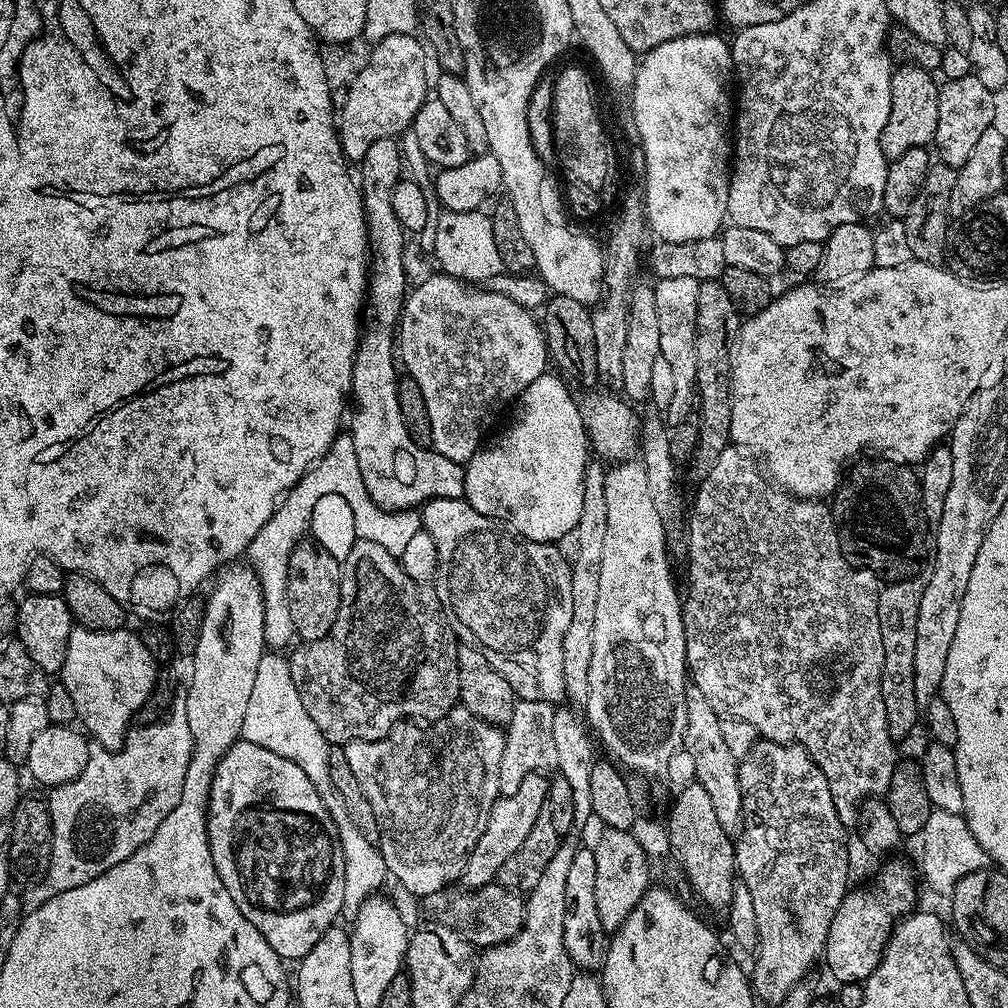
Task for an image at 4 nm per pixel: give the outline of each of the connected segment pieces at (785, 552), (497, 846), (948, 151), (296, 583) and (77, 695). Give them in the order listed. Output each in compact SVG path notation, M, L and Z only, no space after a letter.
M739 447L725 448L707 465L708 473L705 474L704 481L696 492L696 501L692 504L692 512L696 515L696 640L694 636L686 650L688 675L691 683L702 690L706 702L714 706L720 717L733 716L750 722L761 737L776 740L779 744L795 742L803 746L828 780L840 821L848 826L851 825L851 820L857 819L858 805L862 798L876 798L887 793L890 774L894 774L898 759L897 745L886 726L886 706L882 706L880 693L884 651L880 616L875 612L875 585L868 573L849 571L844 560L840 560L828 512L824 512L820 506L814 506L810 501L800 504L790 500L780 487L766 479L758 464L756 469L755 463L757 461Z
M543 775L527 776L522 780L522 786L513 796L501 796L493 804L488 819L488 828L482 834L478 846L468 859L468 865L464 867L462 884L465 889L475 890L493 883L499 877L502 870L502 862L526 842L526 834L534 830L534 822L538 822L538 814L546 807L548 802L548 780Z
M975 74L966 78L944 80L940 84L938 98L938 130L934 148L940 151L939 159L950 167L959 170L974 151L978 138L992 126L995 98L993 89L982 86Z
M301 542L292 552L288 567L288 601L290 618L294 621L296 636L301 641L322 638L334 626L340 609L341 561L315 542Z
M79 626L73 627L70 634L70 646L66 650L66 662L62 673L64 688L74 700L76 714L83 731L102 748L113 750L124 747L124 737L130 731L130 725L139 708L146 702L156 684L158 663L152 652L127 627L109 632L99 632Z

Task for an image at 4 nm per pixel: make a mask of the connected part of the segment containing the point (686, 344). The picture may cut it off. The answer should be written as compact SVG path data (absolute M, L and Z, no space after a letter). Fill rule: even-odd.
M694 278L657 279L654 284L654 300L658 302L658 346L660 356L666 358L674 377L674 398L666 410L669 425L680 424L688 416L688 403L693 403L698 374L698 358L694 354L696 315L698 314L698 286Z

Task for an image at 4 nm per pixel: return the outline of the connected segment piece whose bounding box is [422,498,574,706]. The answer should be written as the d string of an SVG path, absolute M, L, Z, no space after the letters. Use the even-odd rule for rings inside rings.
M464 498L428 501L422 508L422 524L440 551L439 567L448 568L447 603L451 615L456 615L476 635L475 643L481 649L494 656L496 652L497 661L505 660L502 664L504 677L519 699L546 700L553 706L559 705L568 688L569 677L564 670L564 639L574 614L569 557L564 557L555 543L526 540L515 531L505 530L492 517L478 514L478 510L468 505Z

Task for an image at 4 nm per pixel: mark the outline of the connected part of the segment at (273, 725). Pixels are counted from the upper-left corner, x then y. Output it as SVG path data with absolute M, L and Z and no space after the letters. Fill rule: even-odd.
M269 651L262 658L262 662L258 662L254 694L246 706L246 718L242 722L240 734L254 746L262 746L294 762L304 771L306 778L314 782L314 790L318 790L330 818L334 818L338 838L342 842L342 858L346 858L346 898L342 916L348 922L355 920L362 902L383 889L380 887L384 884L384 876L389 875L388 867L384 864L384 856L379 847L366 842L366 837L360 833L358 826L350 822L346 806L330 778L329 742L322 730L314 726L314 718L306 714L306 706L302 706L302 698L298 698L298 686L294 686L294 678L290 678L290 666L279 651Z

